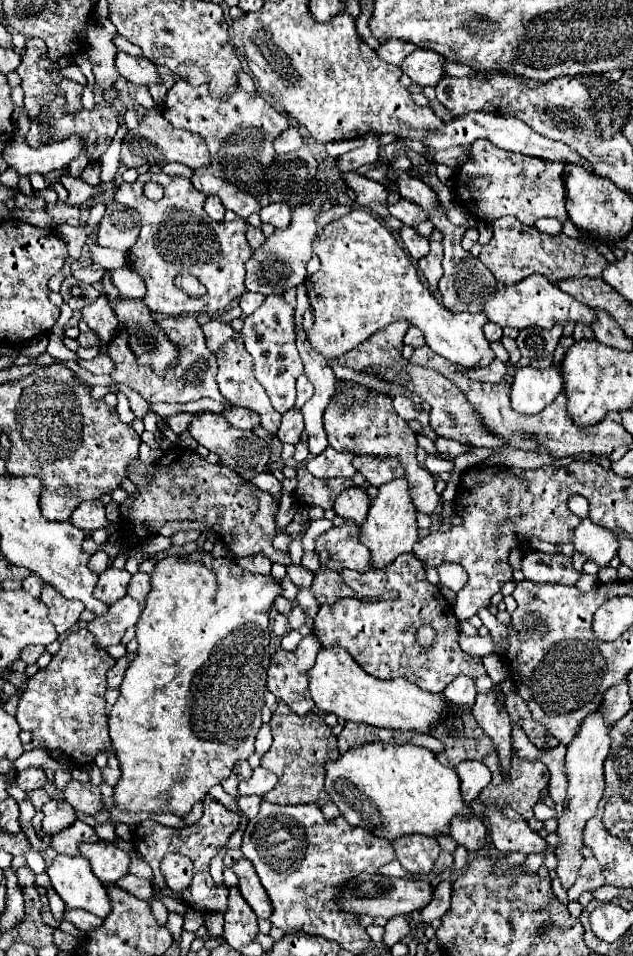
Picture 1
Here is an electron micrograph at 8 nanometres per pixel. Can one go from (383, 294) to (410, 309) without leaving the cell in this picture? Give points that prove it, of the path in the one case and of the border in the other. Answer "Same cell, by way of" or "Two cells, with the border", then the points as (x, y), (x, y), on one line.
Same cell, by way of (395, 301)

